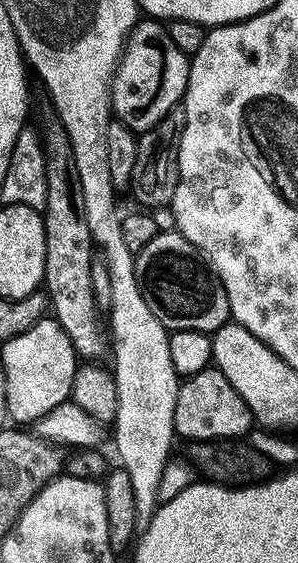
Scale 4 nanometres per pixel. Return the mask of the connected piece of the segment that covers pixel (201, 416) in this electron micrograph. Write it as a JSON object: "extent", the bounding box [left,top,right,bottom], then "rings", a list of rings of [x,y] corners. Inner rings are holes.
{"extent":[173,365,254,441],"rings":[[[213,365],[199,373],[186,375],[180,380],[175,397],[175,421],[173,430],[188,441],[237,441],[254,430],[251,409],[227,377]]]}

